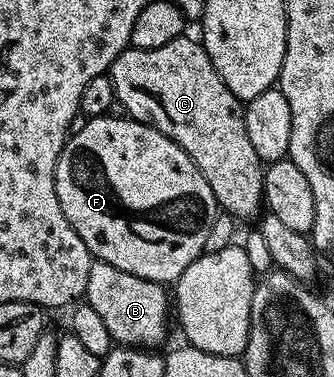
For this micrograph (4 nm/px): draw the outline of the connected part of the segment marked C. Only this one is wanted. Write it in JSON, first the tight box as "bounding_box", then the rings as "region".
{"bounding_box":[110,35,264,221],"region":[[[187,35],[179,36],[174,42],[166,42],[166,46],[158,46],[154,50],[127,47],[112,63],[110,75],[116,91],[116,98],[121,108],[133,120],[149,120],[153,128],[166,134],[198,166],[198,170],[210,182],[216,195],[217,205],[237,221],[261,211],[264,194],[264,168],[254,154],[254,146],[246,135],[244,121],[244,104],[230,94],[226,82],[218,78],[218,70],[214,70],[214,62],[206,54],[203,43],[199,39],[188,40]]]}

